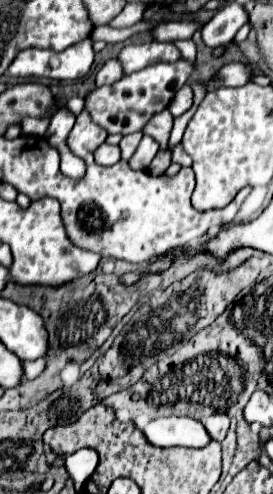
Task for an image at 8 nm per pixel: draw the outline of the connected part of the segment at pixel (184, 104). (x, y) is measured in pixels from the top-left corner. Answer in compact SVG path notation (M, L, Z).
M184 84L178 92L176 92L176 96L172 98L172 102L170 102L170 106L168 106L168 110L172 112L172 116L180 116L180 114L184 114L190 106L192 106L192 88L188 86L188 84Z

